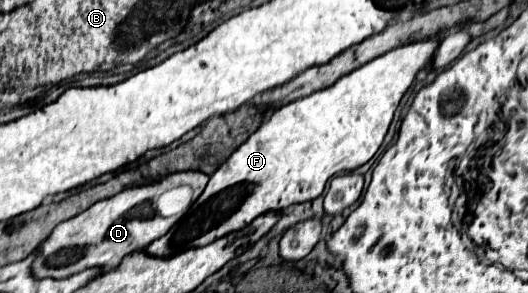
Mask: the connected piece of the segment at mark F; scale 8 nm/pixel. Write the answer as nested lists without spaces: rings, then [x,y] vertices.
[[[433,37],[401,45],[397,49],[387,51],[385,55],[375,57],[373,61],[355,69],[353,73],[341,77],[331,87],[325,87],[307,95],[305,99],[297,99],[289,105],[279,107],[241,147],[237,147],[237,151],[229,157],[229,163],[221,165],[211,175],[197,203],[193,203],[189,213],[177,225],[173,225],[161,239],[149,245],[149,253],[157,257],[169,257],[189,247],[203,247],[231,231],[247,227],[255,217],[263,215],[265,211],[285,209],[293,203],[303,203],[319,197],[325,189],[325,183],[331,177],[343,171],[355,171],[357,167],[365,165],[381,147],[391,119],[395,115],[395,109],[399,107],[399,101],[407,93],[407,89],[413,85],[421,71],[431,69],[439,43],[441,39]]]

